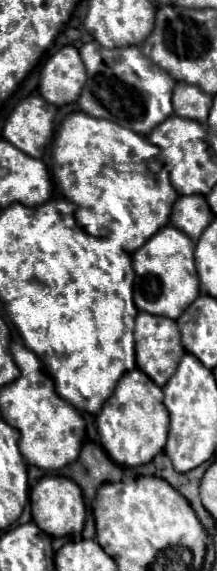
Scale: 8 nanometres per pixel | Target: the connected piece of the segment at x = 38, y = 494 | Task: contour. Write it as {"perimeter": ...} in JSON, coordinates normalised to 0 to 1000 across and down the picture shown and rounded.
{"perimeter":[[[212,832],[175,842],[175,849],[138,863],[138,881],[157,867],[157,895],[147,909],[157,916],[240,940],[295,940],[295,937],[369,937],[387,926],[387,905],[396,905],[396,884],[378,874],[369,853],[286,832]]]}

